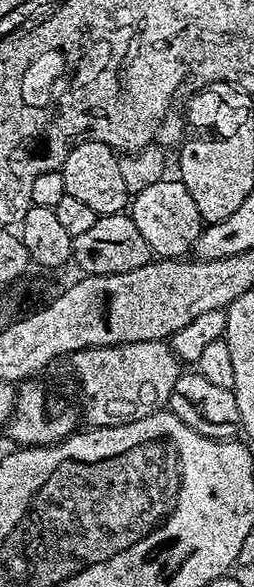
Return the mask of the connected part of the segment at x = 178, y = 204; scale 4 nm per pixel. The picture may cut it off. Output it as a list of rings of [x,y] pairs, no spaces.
[[[165,177],[147,189],[135,192],[130,203],[130,214],[134,225],[138,225],[138,233],[146,237],[146,245],[150,245],[153,256],[165,259],[180,259],[193,250],[202,230],[202,220],[198,213],[198,205],[194,205],[194,197],[186,189],[186,185],[176,177]]]

